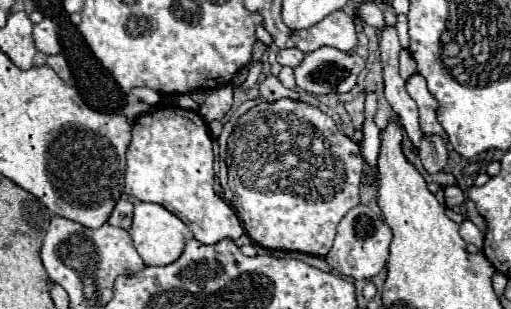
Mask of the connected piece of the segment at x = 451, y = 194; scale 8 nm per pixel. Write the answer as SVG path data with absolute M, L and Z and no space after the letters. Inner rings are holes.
M448 186L448 188L444 190L444 196L446 196L446 204L448 204L450 208L460 206L460 204L464 202L464 192L462 192L460 186Z

